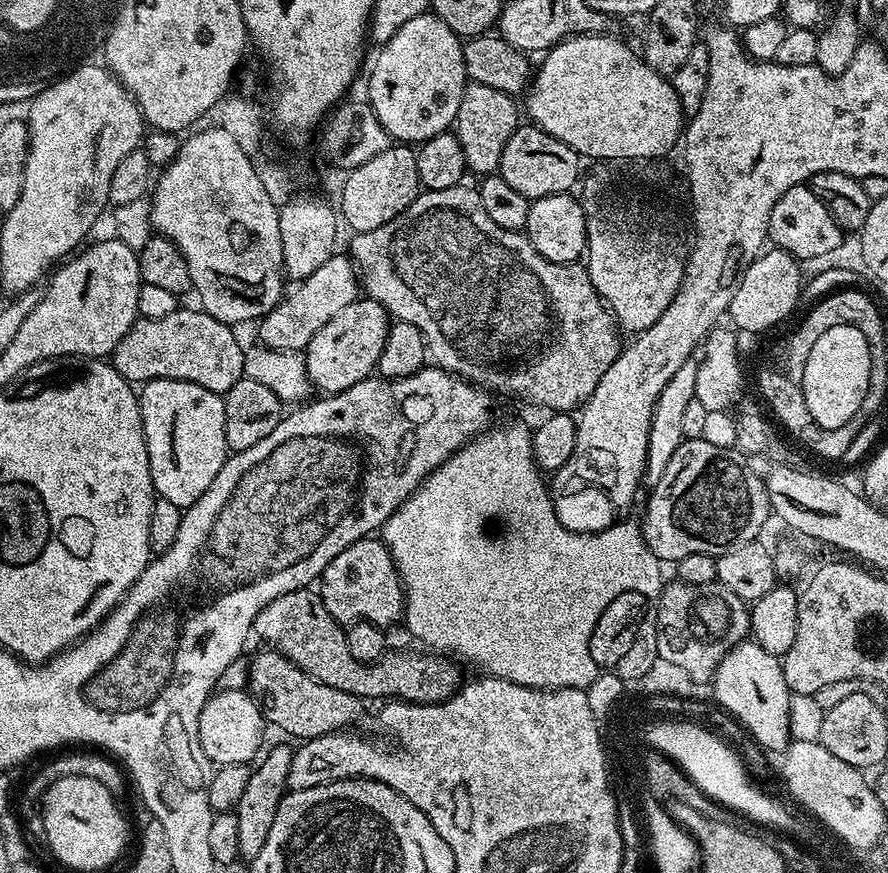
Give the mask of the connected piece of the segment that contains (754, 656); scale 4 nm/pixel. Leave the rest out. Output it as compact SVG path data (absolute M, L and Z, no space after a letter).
M755 642L737 644L722 658L710 681L715 703L731 714L769 754L787 752L792 740L790 704L793 693L788 690L781 657L766 654Z

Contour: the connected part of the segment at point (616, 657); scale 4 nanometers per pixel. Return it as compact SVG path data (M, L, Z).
M637 592L618 594L618 598L606 606L602 618L598 618L598 626L594 626L590 654L597 669L613 672L619 680L625 682L640 682L654 667L657 658L656 613L649 597Z

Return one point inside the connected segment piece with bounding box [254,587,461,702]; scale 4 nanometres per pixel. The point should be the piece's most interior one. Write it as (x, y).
(297, 625)

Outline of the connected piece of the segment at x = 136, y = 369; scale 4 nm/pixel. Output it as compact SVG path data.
M180 306L174 314L166 314L166 318L137 319L126 338L112 351L110 363L124 380L136 386L149 380L181 380L223 394L234 382L245 379L246 348L232 332L235 331L229 325L218 322L218 318L199 307Z

